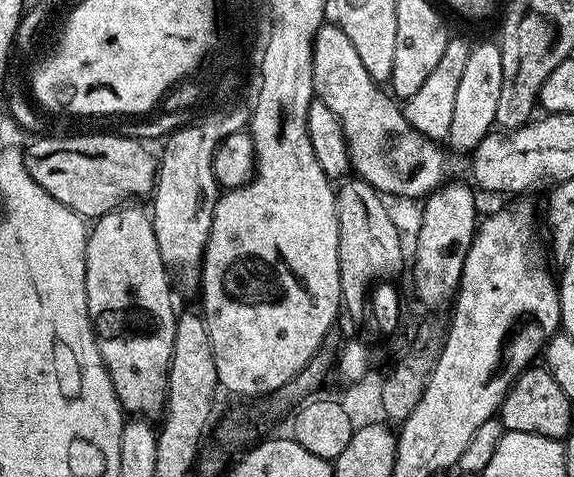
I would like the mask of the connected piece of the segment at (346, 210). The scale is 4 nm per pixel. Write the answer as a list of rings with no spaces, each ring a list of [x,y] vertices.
[[[359,176],[349,177],[339,183],[336,190],[336,207],[340,210],[340,239],[338,240],[338,272],[343,305],[354,317],[364,314],[368,293],[375,282],[383,278],[396,278],[405,273],[404,246],[400,243],[400,230],[384,207],[380,191]]]

